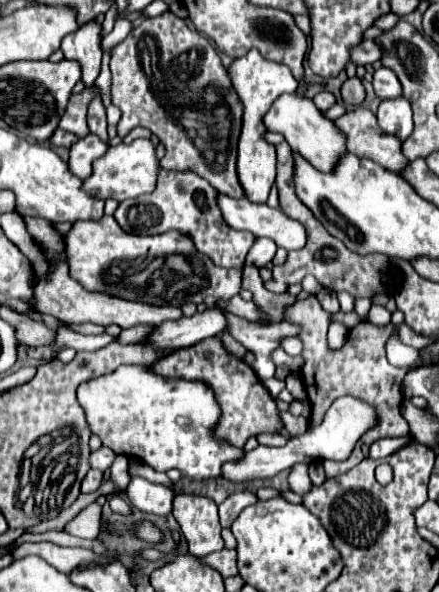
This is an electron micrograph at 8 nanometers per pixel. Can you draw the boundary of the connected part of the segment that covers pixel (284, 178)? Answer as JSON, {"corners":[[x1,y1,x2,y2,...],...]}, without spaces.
{"corners":[[284,141,280,145,276,145,276,153,278,153,278,175,276,175,276,187,278,187,278,195,280,195,280,209,290,217,300,221,306,227,306,235,308,241,300,251,288,251,288,259,284,265,274,267,274,277,264,283,266,289,270,289,272,293,284,293,290,285,300,283,306,275,314,275,322,287,332,289,332,291,348,291,354,297,368,297,372,299,378,293,386,293,388,285,382,285,380,277,382,275,390,275,388,269,388,259,380,253,370,253,370,255,358,255,354,251,350,251,342,241,338,241,336,237,332,237,330,233,326,233,326,229,322,227,322,223,306,209,306,205,302,205,302,201,298,201,296,193,294,193,294,185,292,185,292,173,294,173,294,159,292,159,292,149,290,145]]}

